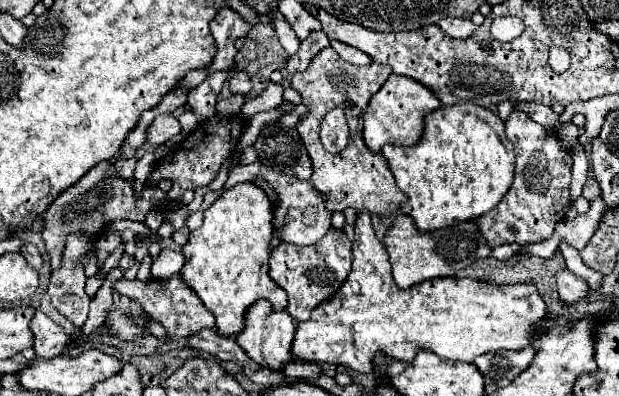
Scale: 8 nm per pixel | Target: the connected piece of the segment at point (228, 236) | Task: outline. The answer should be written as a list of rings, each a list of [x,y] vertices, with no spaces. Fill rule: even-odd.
[[[242,183],[224,191],[206,211],[200,229],[190,231],[182,247],[184,267],[182,281],[202,299],[216,317],[214,329],[222,337],[236,337],[244,329],[246,309],[258,299],[268,299],[272,311],[282,311],[288,303],[286,291],[268,275],[268,255],[272,239],[272,203],[268,195],[252,185]]]

